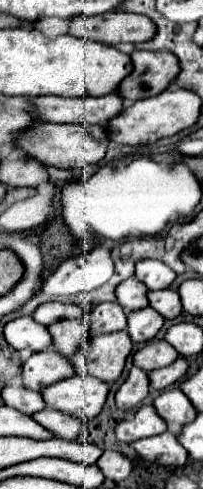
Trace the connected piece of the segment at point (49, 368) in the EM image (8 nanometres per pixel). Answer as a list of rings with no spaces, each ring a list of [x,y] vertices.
[[[54,349],[32,353],[32,357],[22,367],[24,385],[34,391],[42,391],[56,381],[72,377],[74,373],[78,373],[76,365],[64,355],[58,355]]]

